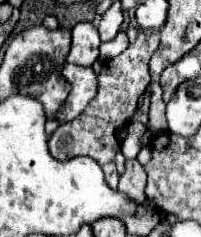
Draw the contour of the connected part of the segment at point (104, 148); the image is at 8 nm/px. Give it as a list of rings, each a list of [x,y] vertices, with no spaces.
[[[128,28],[126,34],[130,40],[130,46],[116,58],[102,64],[102,72],[98,74],[100,88],[98,88],[96,98],[86,106],[86,110],[78,118],[74,118],[72,122],[60,124],[48,140],[50,154],[56,160],[68,160],[74,156],[94,158],[102,166],[102,170],[106,174],[106,182],[112,188],[118,186],[118,172],[116,172],[114,158],[116,158],[116,152],[120,152],[120,142],[118,142],[116,134],[126,124],[132,122],[132,118],[138,110],[138,98],[144,94],[146,86],[150,84],[148,62],[160,44],[158,32],[144,32],[140,28]]]

